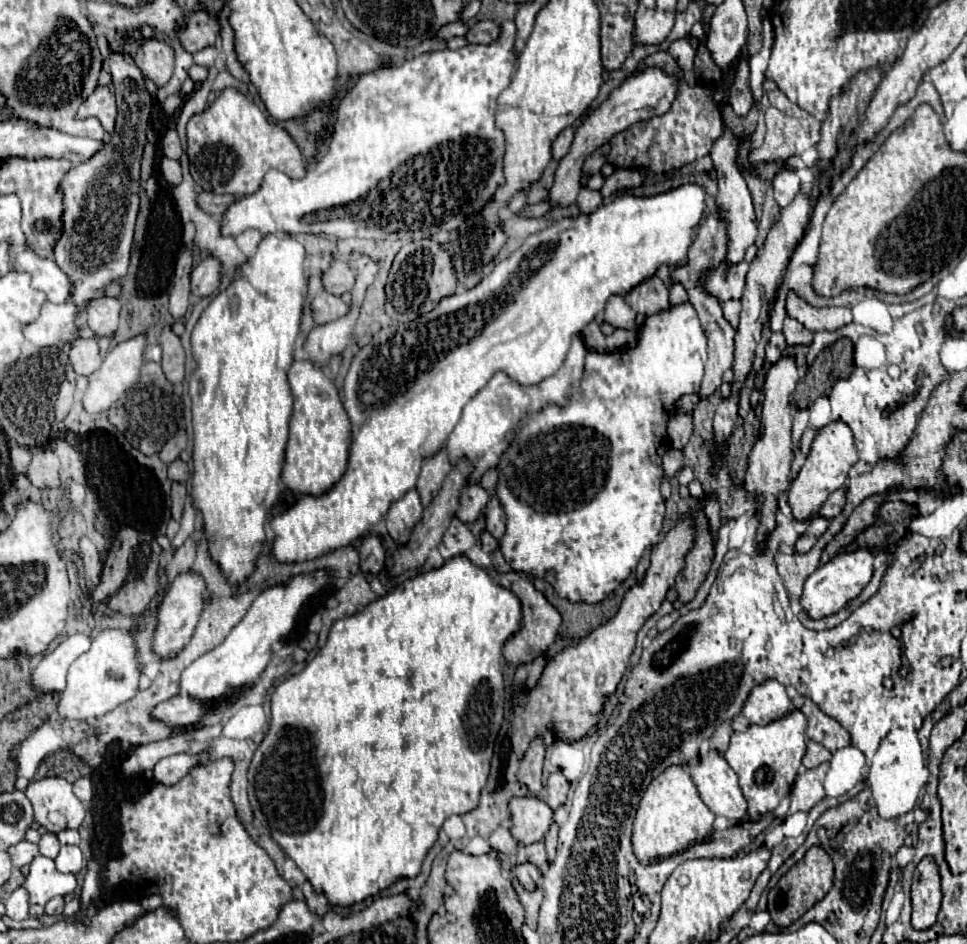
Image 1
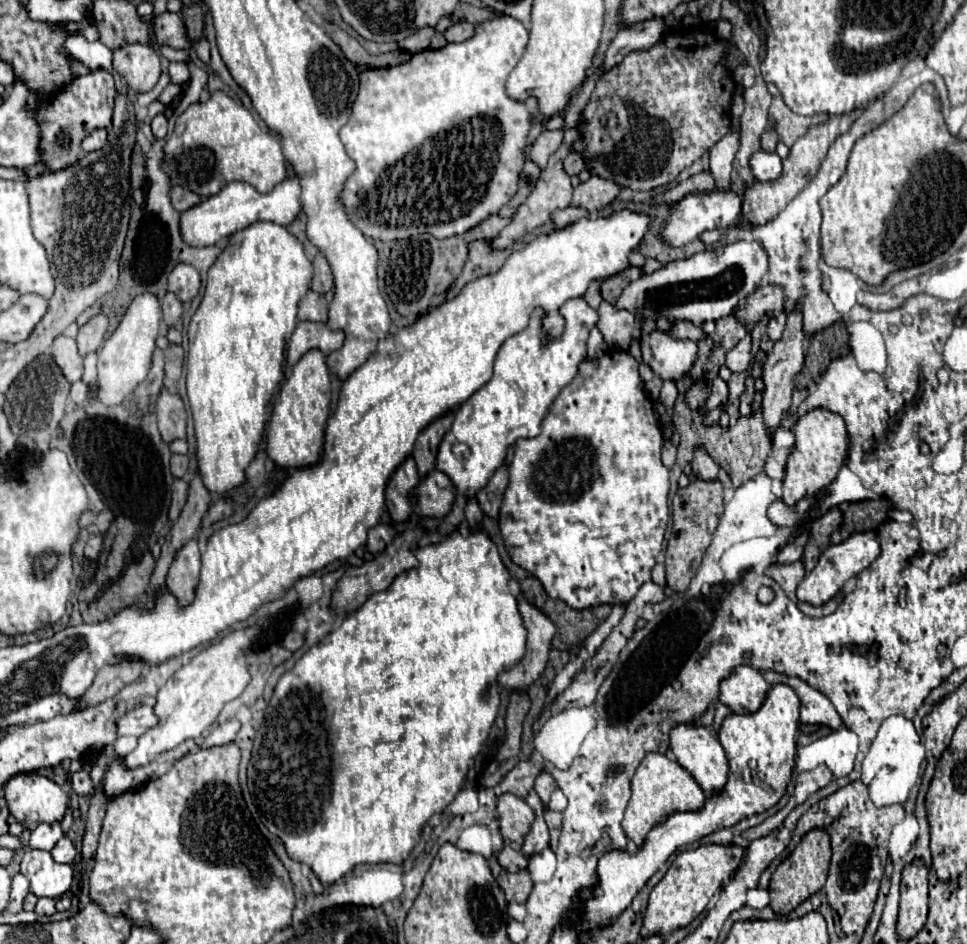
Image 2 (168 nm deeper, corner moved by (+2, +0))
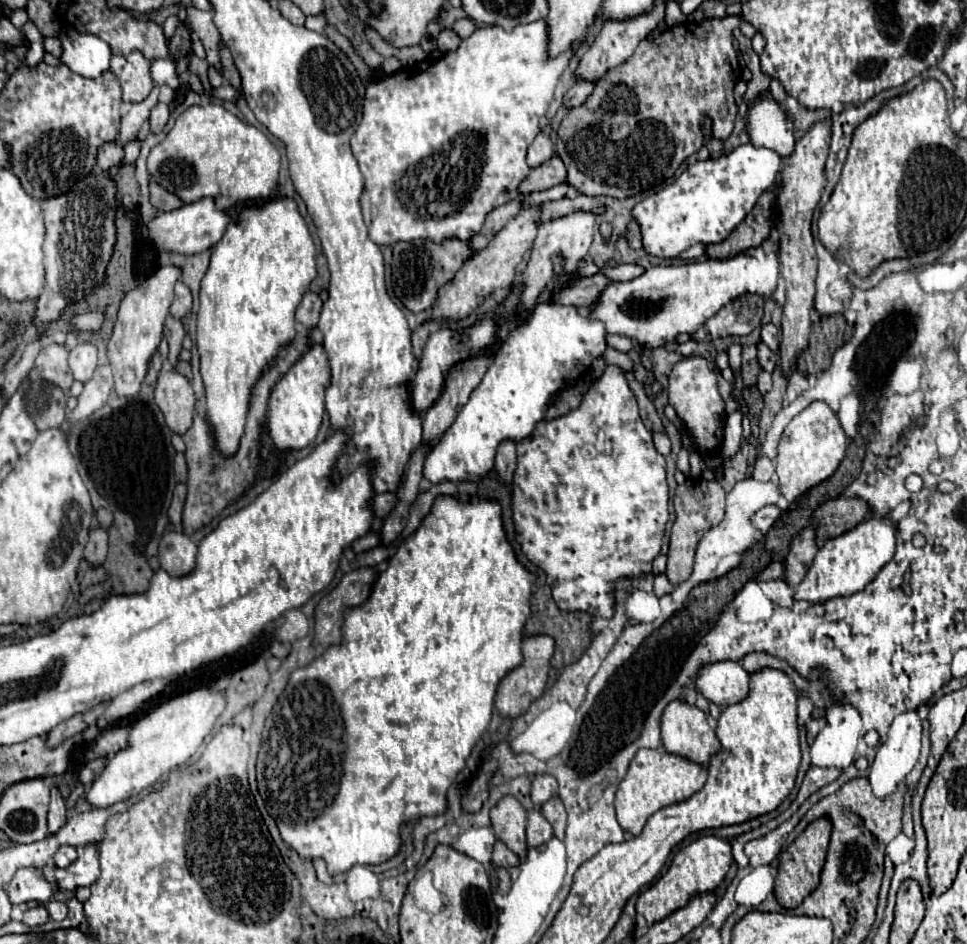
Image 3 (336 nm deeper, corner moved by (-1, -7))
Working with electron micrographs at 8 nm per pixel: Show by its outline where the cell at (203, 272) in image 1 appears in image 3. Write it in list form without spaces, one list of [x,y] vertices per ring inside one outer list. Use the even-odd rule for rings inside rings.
[[[179,283],[175,287],[175,299],[173,299],[173,305],[169,309],[169,313],[175,317],[175,319],[183,319],[191,309],[191,291]]]

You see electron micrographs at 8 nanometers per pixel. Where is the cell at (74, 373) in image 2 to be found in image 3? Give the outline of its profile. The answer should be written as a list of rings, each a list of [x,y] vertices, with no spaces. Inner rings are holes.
[[[51,343],[45,345],[35,359],[35,371],[39,371],[47,383],[53,383],[63,391],[67,391],[73,385],[71,371],[67,365],[67,355],[69,351],[63,345]]]

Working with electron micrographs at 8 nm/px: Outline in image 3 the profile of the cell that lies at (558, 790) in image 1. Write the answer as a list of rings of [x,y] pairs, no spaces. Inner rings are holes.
[[[535,775],[531,785],[531,799],[535,805],[543,805],[557,793],[557,779],[553,775]]]

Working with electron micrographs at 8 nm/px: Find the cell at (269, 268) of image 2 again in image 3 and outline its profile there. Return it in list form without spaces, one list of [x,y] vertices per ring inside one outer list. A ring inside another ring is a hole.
[[[273,197],[269,201],[265,201],[263,205],[253,205],[253,207],[243,207],[239,211],[239,215],[235,217],[235,223],[229,223],[225,229],[225,235],[221,237],[221,241],[211,249],[211,263],[209,269],[205,273],[205,277],[201,279],[201,289],[199,289],[199,313],[197,313],[197,349],[199,349],[199,357],[201,357],[201,375],[203,375],[203,383],[205,383],[205,397],[207,397],[207,419],[213,427],[213,435],[215,435],[215,445],[219,447],[219,451],[223,451],[223,455],[233,455],[239,447],[239,439],[243,435],[243,427],[245,427],[245,419],[247,419],[247,409],[249,409],[249,395],[251,395],[251,387],[255,385],[255,381],[259,379],[259,375],[273,363],[277,351],[281,349],[281,345],[287,345],[293,337],[295,337],[295,309],[301,303],[303,293],[307,291],[309,283],[315,279],[317,269],[315,269],[315,243],[313,237],[309,233],[309,227],[303,219],[303,215],[297,209],[297,201],[291,197]]]

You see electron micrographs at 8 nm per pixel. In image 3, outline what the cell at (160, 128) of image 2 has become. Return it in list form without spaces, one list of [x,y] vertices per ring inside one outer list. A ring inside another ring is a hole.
[[[157,103],[153,109],[151,109],[151,115],[149,115],[149,125],[151,125],[151,131],[153,133],[159,133],[165,123],[169,119],[169,109],[165,103]]]

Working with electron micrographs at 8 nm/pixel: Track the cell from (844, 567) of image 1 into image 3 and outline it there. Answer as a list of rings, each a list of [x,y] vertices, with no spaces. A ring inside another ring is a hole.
[[[891,515],[885,517],[869,517],[861,521],[857,527],[845,531],[843,535],[829,539],[815,555],[813,565],[809,567],[805,579],[799,583],[795,591],[797,601],[807,603],[827,603],[835,597],[847,597],[855,591],[861,591],[875,575],[883,563],[889,563],[895,553],[895,521]]]

